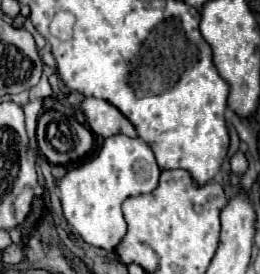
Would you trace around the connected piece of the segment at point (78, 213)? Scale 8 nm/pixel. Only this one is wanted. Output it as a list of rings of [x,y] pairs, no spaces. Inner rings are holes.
[[[125,134],[111,136],[105,140],[97,156],[81,162],[59,180],[65,220],[87,244],[111,252],[127,232],[121,204],[129,196],[153,192],[159,184],[159,174],[161,170],[149,144],[141,138],[129,138]]]

